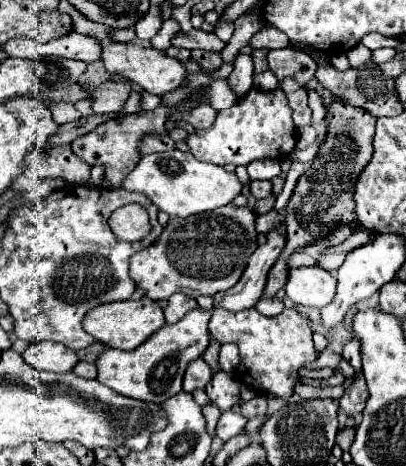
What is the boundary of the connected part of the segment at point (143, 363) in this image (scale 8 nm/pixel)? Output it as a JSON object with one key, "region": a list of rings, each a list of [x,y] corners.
{"region":[[[194,309],[188,311],[178,323],[164,325],[162,329],[158,329],[146,343],[142,343],[134,351],[106,349],[96,361],[96,379],[124,397],[148,403],[164,403],[168,397],[174,397],[182,391],[182,377],[188,363],[202,357],[208,349],[212,339],[208,333],[208,321],[210,311]]]}

